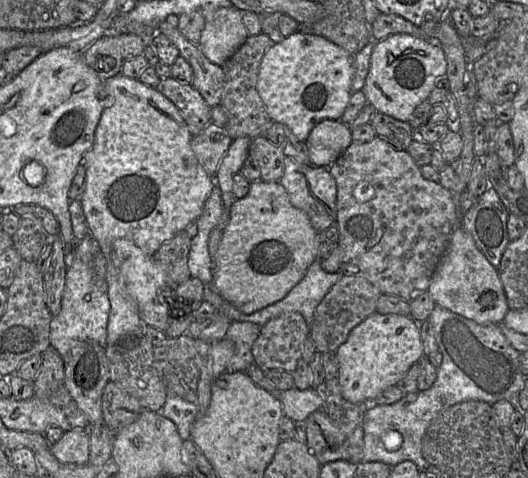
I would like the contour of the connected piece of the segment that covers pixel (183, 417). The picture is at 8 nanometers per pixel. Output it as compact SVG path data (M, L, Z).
M168 395L158 413L171 420L183 441L191 440L191 427L198 417L197 406L177 396Z

